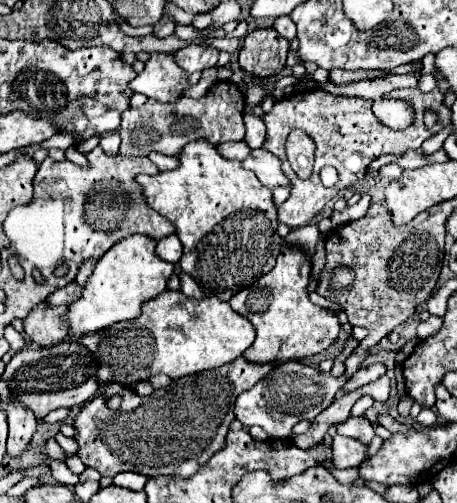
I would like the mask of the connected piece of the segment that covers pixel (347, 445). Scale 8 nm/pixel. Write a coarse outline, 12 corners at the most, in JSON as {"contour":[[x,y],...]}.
{"contour":[[336,434],[336,468],[358,468],[368,458],[360,440]]}

